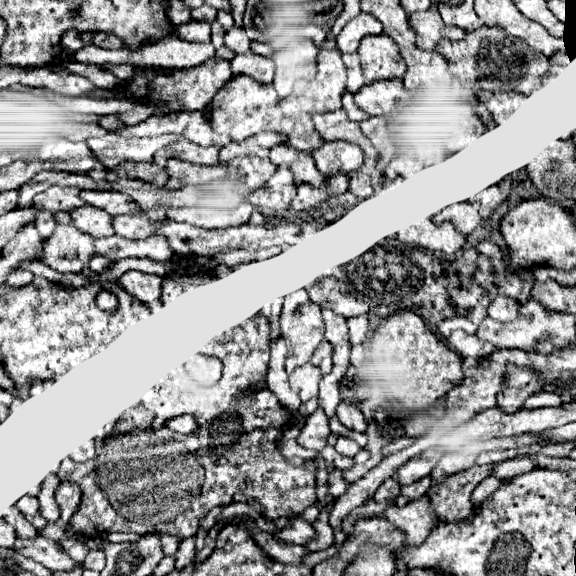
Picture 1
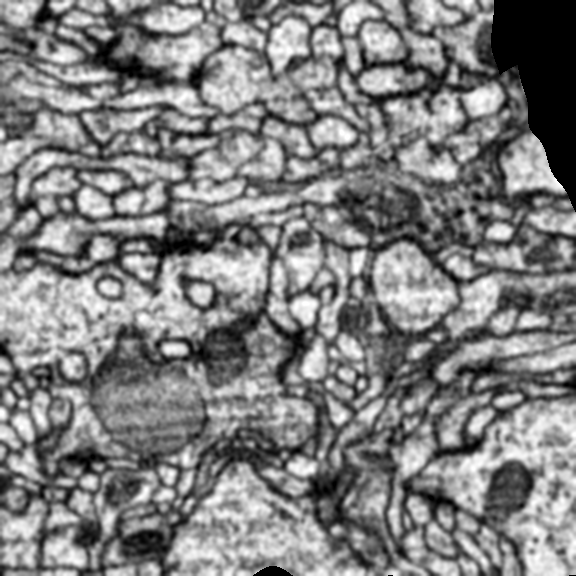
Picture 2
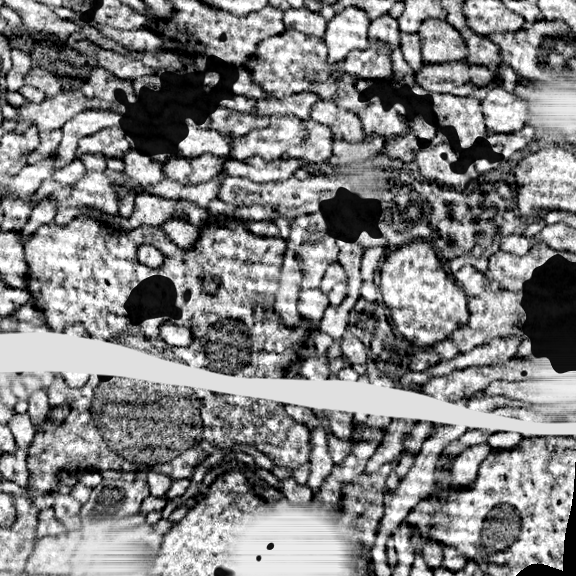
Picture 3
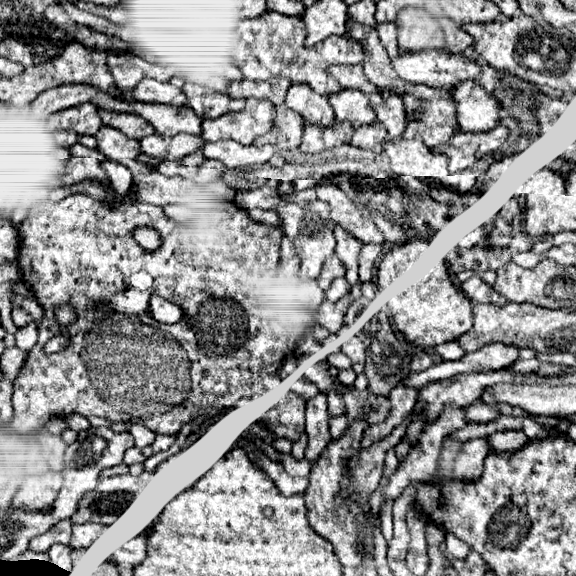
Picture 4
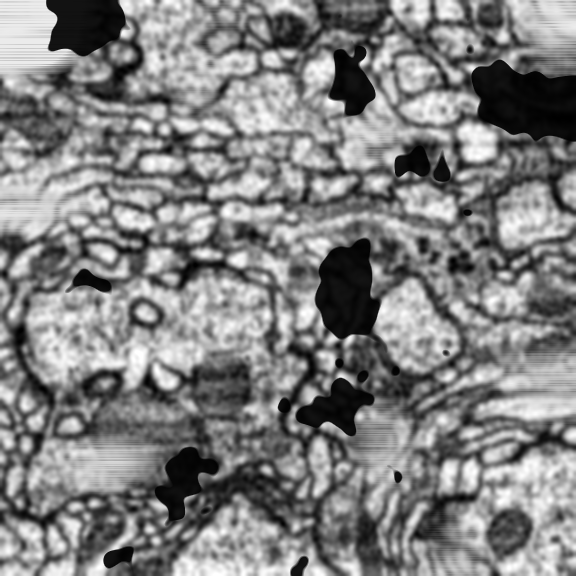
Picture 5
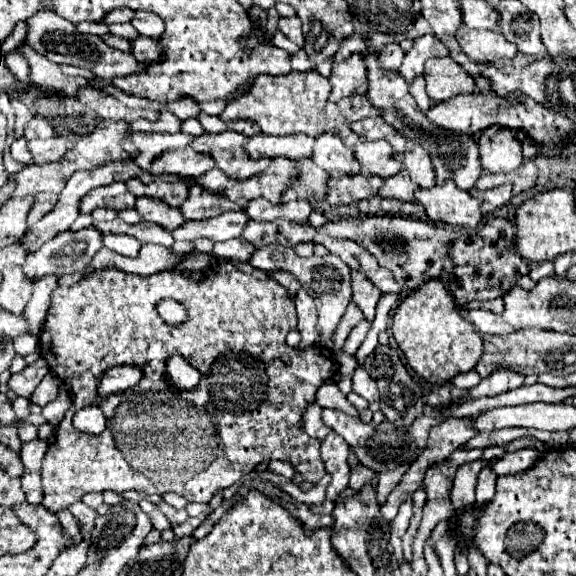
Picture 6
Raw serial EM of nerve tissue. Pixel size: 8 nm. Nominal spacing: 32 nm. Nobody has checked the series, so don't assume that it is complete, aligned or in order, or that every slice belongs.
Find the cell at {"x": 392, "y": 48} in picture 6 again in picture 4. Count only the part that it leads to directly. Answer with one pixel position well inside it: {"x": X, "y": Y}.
{"x": 364, "y": 11}

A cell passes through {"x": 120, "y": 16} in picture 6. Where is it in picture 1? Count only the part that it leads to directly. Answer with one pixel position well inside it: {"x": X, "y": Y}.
{"x": 73, "y": 40}

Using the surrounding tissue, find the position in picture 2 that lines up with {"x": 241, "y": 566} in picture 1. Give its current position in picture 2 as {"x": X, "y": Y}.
{"x": 244, "y": 502}

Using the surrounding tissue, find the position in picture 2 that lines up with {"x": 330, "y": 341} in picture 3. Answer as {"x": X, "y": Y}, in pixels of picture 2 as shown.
{"x": 325, "y": 341}

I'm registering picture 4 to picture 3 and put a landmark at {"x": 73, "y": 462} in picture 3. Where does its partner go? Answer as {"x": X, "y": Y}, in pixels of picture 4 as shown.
{"x": 60, "y": 402}

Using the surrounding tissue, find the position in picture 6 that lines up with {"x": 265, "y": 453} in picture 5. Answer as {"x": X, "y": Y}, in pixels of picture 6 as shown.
{"x": 282, "y": 453}

